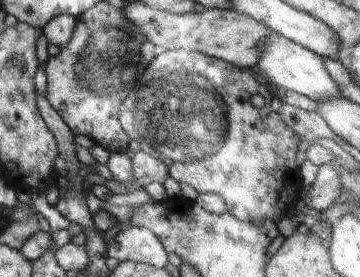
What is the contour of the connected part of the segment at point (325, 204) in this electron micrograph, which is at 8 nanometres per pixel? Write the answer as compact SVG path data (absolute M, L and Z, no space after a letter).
M328 163L319 167L315 182L309 188L304 188L301 198L309 208L321 213L331 209L331 206L335 204L335 198L339 196L337 172Z

